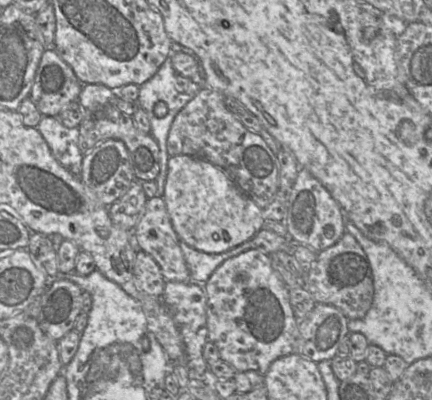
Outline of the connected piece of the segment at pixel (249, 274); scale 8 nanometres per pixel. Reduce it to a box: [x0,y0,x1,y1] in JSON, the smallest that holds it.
[203,249,298,375]

